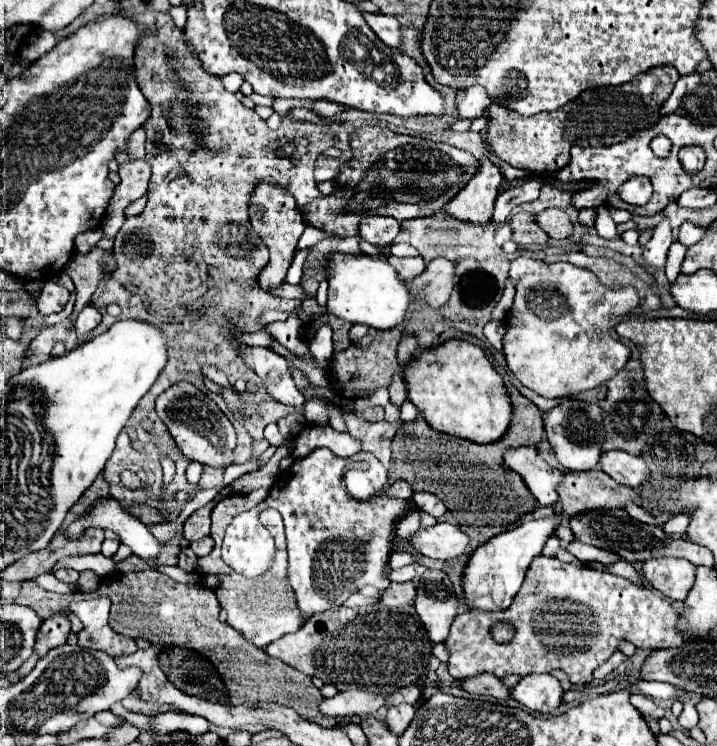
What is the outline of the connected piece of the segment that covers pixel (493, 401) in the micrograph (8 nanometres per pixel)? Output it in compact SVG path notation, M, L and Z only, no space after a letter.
M445 341L443 345L423 351L415 361L411 361L405 367L405 383L407 383L407 399L421 411L421 415L427 419L427 423L441 433L461 437L479 445L495 443L499 441L505 433L507 427L511 425L511 397L507 395L507 387L503 383L503 377L495 371L491 361L487 359L485 351L473 343L467 341Z

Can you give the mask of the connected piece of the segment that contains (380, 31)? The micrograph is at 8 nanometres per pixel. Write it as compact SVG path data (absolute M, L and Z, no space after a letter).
M363 13L365 21L369 23L369 27L375 31L375 35L385 41L389 47L397 49L403 41L403 27L401 23L391 17L391 15L383 15L383 13Z

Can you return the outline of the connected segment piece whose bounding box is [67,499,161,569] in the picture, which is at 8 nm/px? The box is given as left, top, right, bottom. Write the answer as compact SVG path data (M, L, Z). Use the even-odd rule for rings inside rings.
M111 499L97 501L93 509L77 519L75 523L69 525L67 535L77 537L81 535L87 527L101 527L101 529L111 529L113 533L119 535L119 539L131 547L135 555L139 555L143 561L151 563L153 569L159 569L159 551L161 543L151 535L151 531L135 517L125 513L119 503Z

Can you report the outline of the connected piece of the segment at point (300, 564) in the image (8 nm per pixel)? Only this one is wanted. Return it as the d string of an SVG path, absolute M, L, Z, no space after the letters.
M321 447L309 453L303 459L295 459L293 465L279 475L275 485L271 487L269 499L261 503L263 509L277 509L285 521L287 535L287 553L289 553L289 583L297 593L299 609L311 617L321 613L333 605L343 603L343 599L365 585L375 585L379 589L389 587L387 563L393 551L395 527L401 517L409 511L409 503L403 499L393 499L387 495L371 497L371 499L355 499L343 487L343 471L353 459L341 459L333 455L329 449Z

